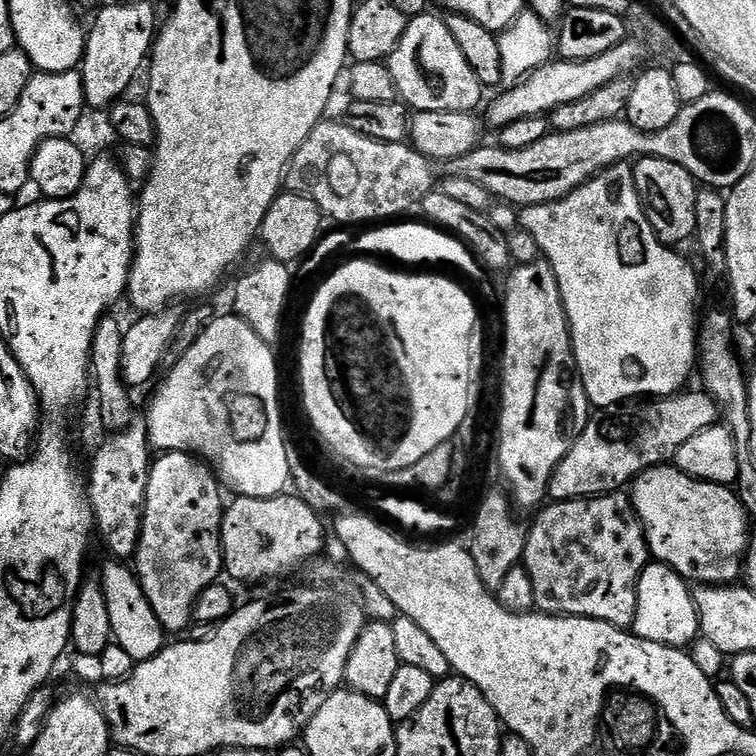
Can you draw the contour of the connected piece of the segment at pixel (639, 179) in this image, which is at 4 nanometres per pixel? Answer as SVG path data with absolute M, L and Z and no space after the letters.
M645 156L635 161L632 177L636 192L644 207L646 218L661 242L669 246L680 246L683 240L690 241L697 235L695 224L695 200L698 181L682 166L657 156Z

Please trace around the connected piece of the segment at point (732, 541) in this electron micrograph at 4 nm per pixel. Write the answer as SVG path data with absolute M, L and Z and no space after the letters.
M661 466L646 470L641 476L636 477L630 485L630 495L638 518L644 524L648 550L653 561L664 563L688 582L697 580L695 583L700 586L705 584L732 586L741 579L750 547L748 541L750 517L731 487L695 480L675 466Z

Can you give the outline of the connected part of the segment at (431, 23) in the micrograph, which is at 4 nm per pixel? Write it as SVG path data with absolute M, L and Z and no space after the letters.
M432 15L411 17L406 34L402 34L402 42L398 42L386 61L394 78L397 97L417 112L472 112L480 104L482 85L474 70L470 70L470 62L466 62L462 50L458 50L458 42L454 42L454 34L450 34L447 23Z

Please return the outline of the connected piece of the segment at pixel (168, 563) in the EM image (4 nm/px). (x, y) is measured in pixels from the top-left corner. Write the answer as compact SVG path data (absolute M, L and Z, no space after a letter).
M165 452L157 455L148 470L134 571L146 594L146 602L150 602L150 610L154 610L165 633L183 633L193 623L196 602L202 590L217 583L224 572L224 551L220 541L226 507L223 494L225 495L222 485L211 467L186 452Z

